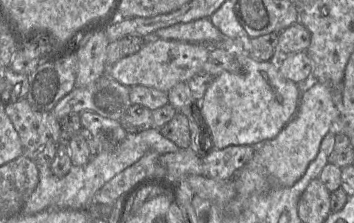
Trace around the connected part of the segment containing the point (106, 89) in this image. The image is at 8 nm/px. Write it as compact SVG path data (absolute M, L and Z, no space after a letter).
M103 75L86 87L74 87L55 105L52 113L58 121L70 113L83 111L119 121L131 105L129 87Z

